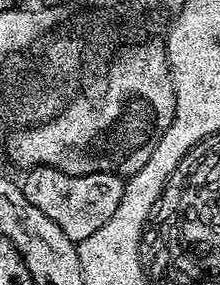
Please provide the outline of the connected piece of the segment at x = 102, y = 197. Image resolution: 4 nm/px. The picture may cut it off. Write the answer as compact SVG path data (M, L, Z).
M32 167L24 175L27 176L21 179L21 186L25 197L29 197L30 203L37 205L37 209L41 209L41 213L45 213L45 217L49 217L49 221L58 225L61 233L77 245L85 241L85 237L97 233L97 229L113 217L117 205L121 205L124 180L113 173L97 171L88 175L70 175L52 167Z

